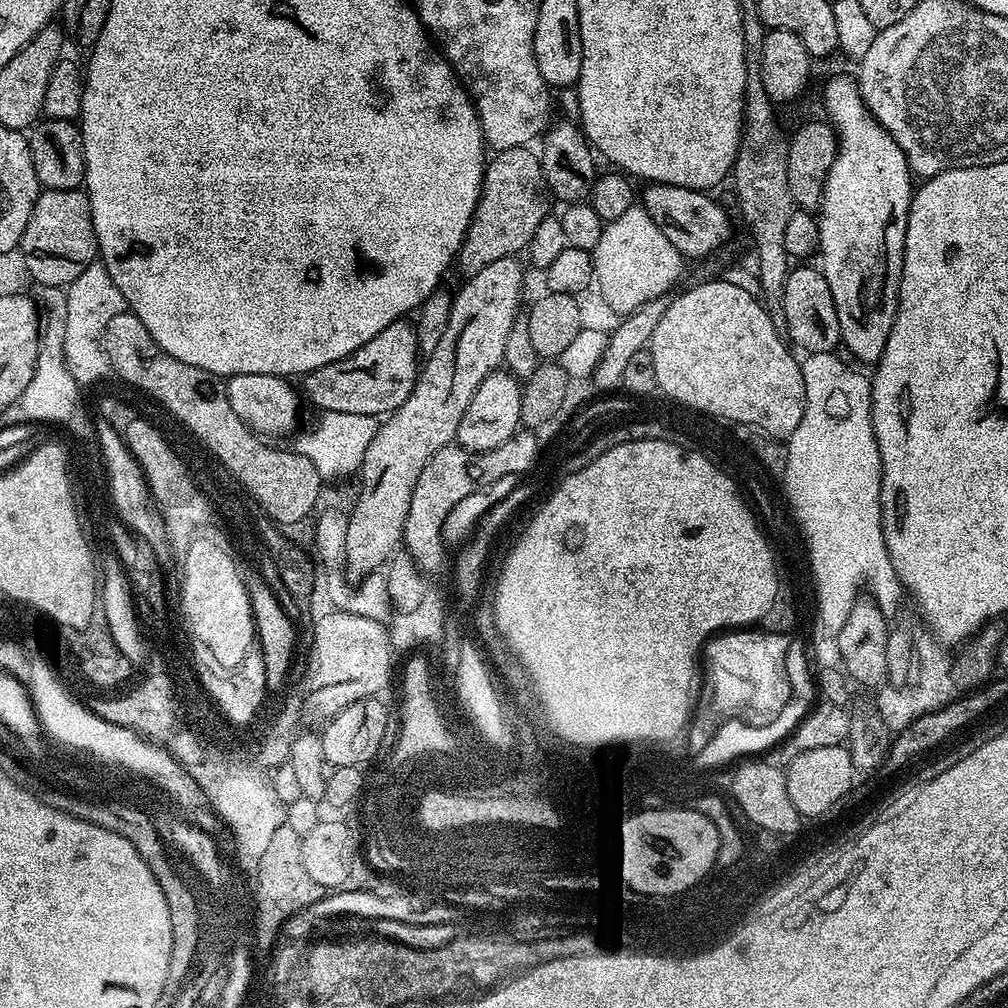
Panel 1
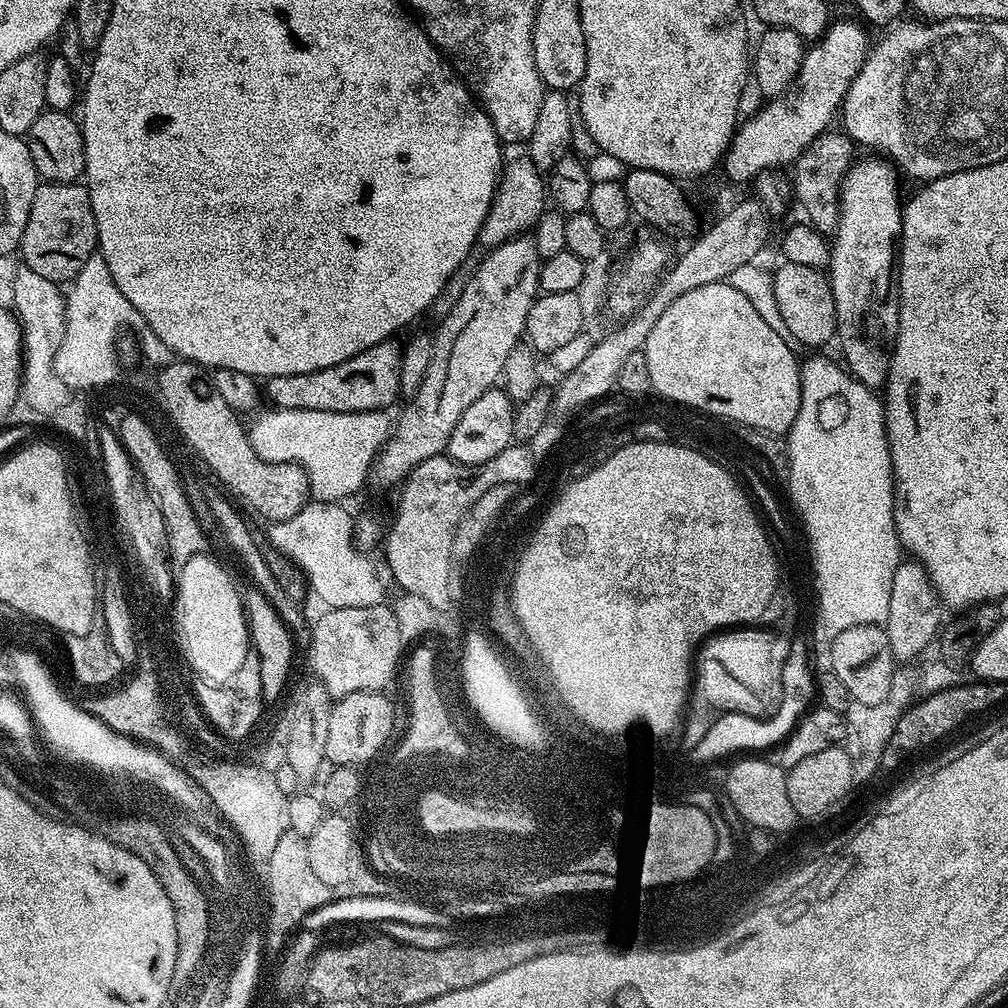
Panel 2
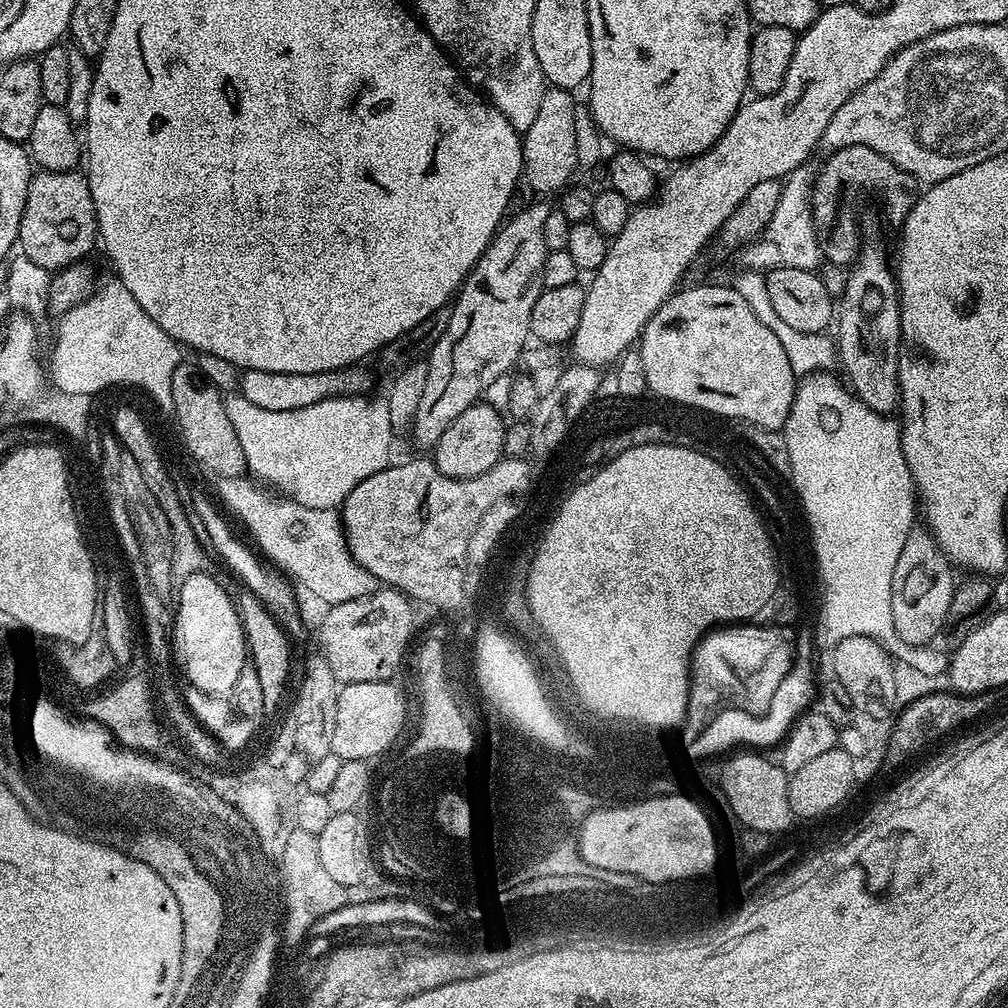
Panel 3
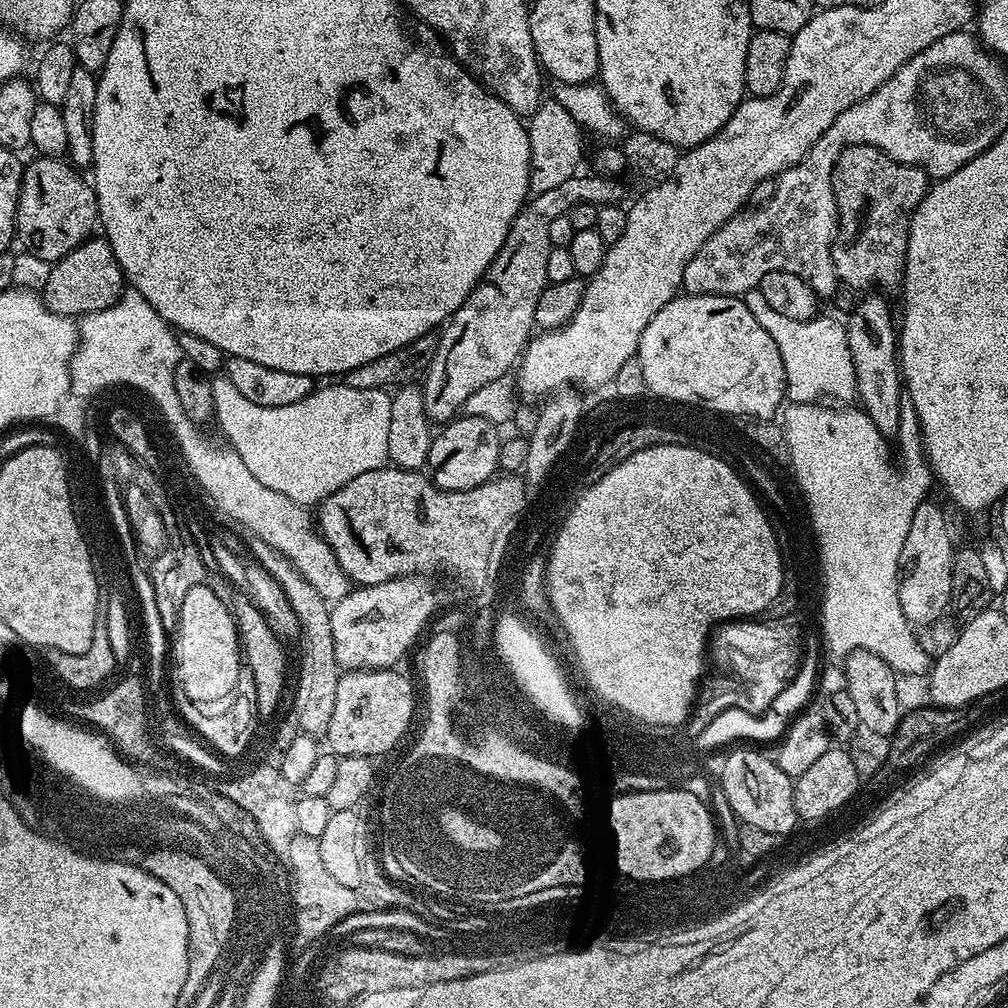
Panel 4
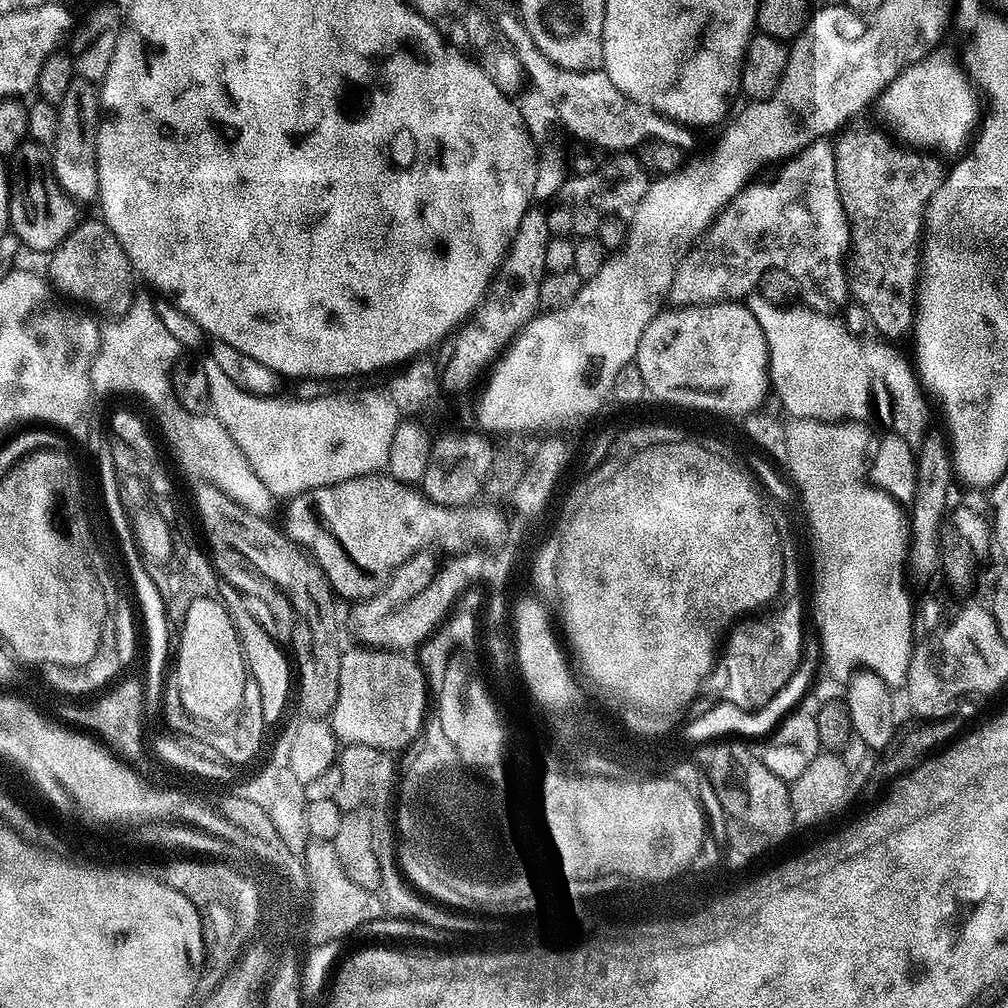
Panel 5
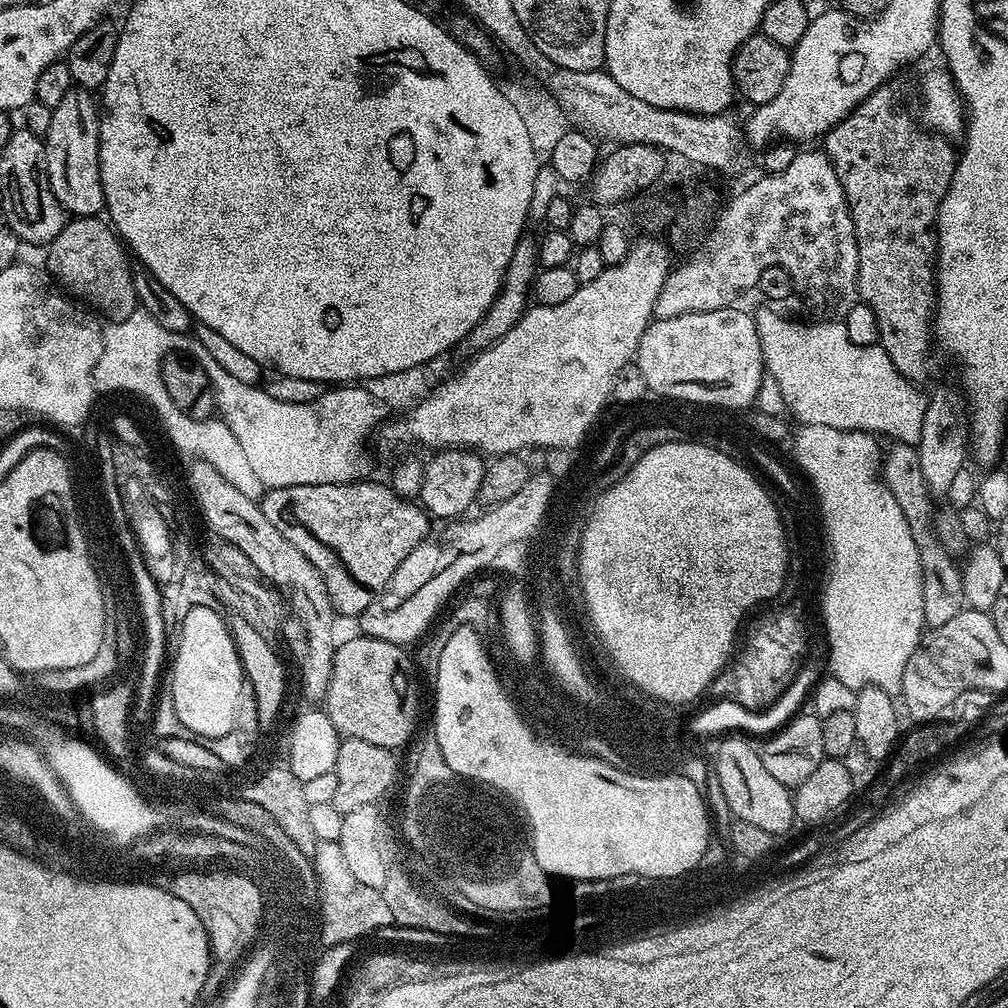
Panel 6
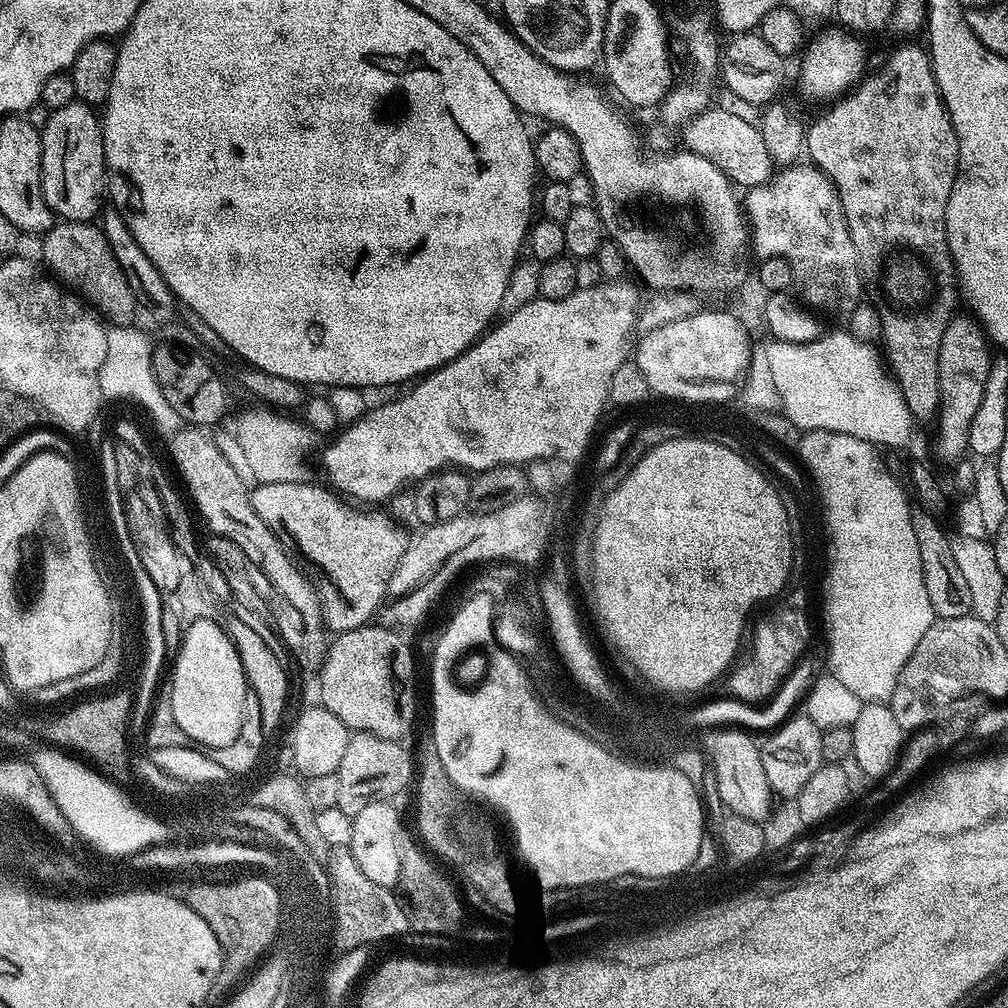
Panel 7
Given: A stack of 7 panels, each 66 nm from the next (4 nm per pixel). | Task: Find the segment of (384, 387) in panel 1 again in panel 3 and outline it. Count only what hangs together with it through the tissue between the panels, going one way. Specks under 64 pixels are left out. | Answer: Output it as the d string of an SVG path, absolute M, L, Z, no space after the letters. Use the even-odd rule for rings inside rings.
M364 366L340 368L336 372L318 374L282 374L274 370L243 369L238 376L238 392L260 410L290 411L306 408L335 396L358 396L371 393L372 376Z

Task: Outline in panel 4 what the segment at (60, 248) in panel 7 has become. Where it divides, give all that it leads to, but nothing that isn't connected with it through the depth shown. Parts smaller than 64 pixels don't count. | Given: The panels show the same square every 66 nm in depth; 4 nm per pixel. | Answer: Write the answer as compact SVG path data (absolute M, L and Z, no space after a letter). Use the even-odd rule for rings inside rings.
M92 236L52 264L40 297L52 313L76 318L87 312L109 308L123 292L125 282L108 241L100 236Z

